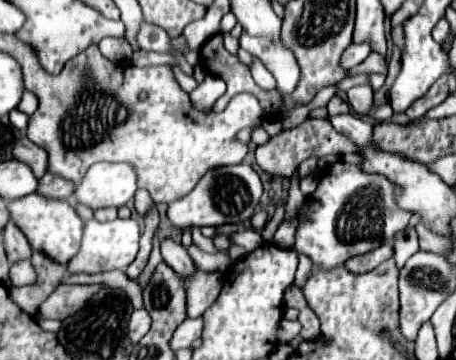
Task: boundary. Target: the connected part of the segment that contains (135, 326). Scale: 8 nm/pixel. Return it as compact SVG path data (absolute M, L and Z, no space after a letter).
M145 308L141 310L135 310L131 314L131 320L129 320L129 338L131 342L139 342L151 328L151 316L145 312Z

